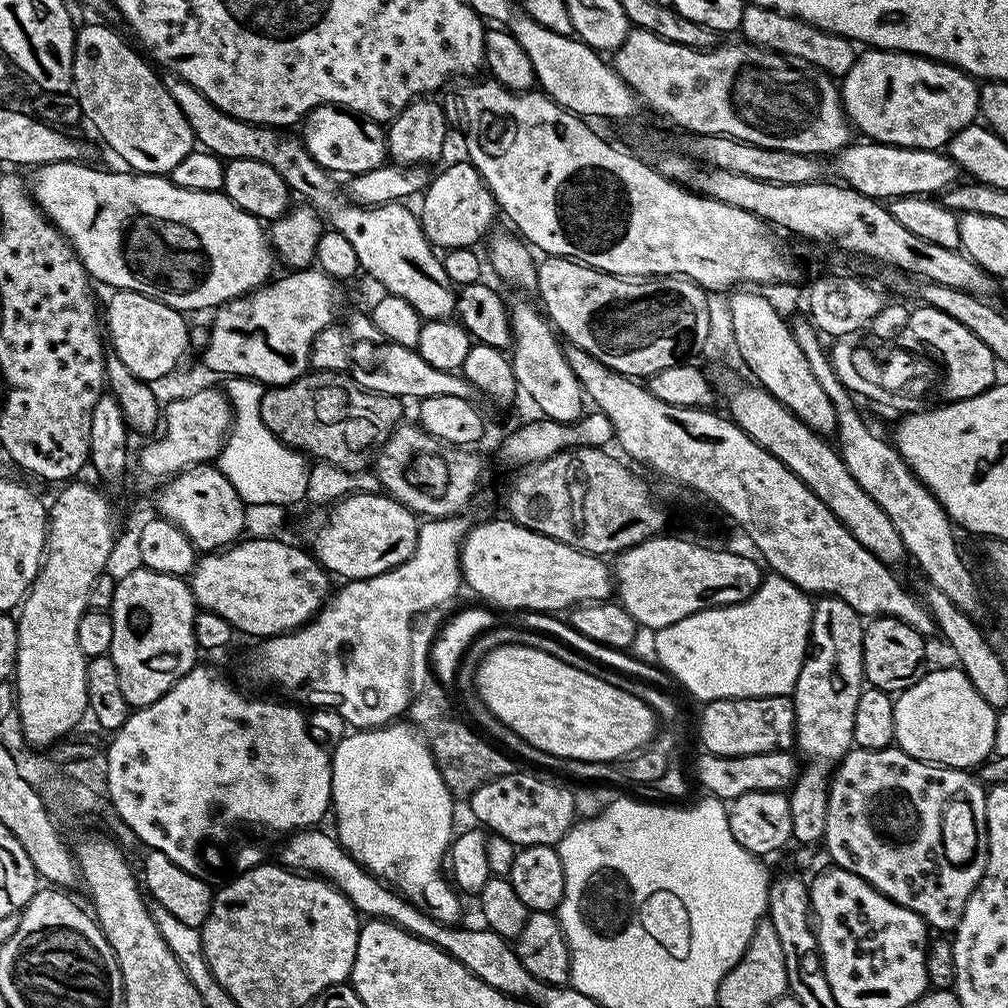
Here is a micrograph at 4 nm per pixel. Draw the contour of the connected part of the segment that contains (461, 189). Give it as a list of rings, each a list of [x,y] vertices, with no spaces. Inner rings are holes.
[[[467,162],[452,164],[433,175],[419,201],[418,215],[424,237],[440,250],[471,248],[479,245],[489,235],[488,227],[498,217],[496,199],[484,184],[476,167]],[[488,232],[488,233],[487,233]]]

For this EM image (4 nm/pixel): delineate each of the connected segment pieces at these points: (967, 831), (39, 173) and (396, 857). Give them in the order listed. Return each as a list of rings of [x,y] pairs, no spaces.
[[[889,746],[878,750],[866,750],[853,747],[845,754],[844,759],[836,766],[828,786],[828,809],[826,810],[826,830],[824,831],[823,847],[828,847],[828,856],[835,867],[850,870],[850,874],[858,874],[874,890],[878,890],[886,898],[898,902],[898,906],[906,906],[906,910],[914,910],[921,916],[929,929],[941,928],[941,933],[948,934],[955,930],[962,914],[966,910],[966,902],[970,894],[980,884],[988,861],[988,827],[986,826],[986,798],[988,793],[985,785],[971,771],[962,768],[941,768],[939,764],[928,764],[925,760],[906,754],[901,748]]]
[[[67,160],[66,162],[54,162],[53,164],[42,164],[35,169],[36,185],[33,183],[30,188],[31,195],[36,204],[47,214],[48,219],[55,224],[72,244],[72,249],[78,254],[78,258],[84,264],[89,277],[93,281],[101,280],[104,284],[109,284],[109,289],[123,290],[126,292],[137,292],[146,294],[166,306],[185,314],[194,310],[219,309],[230,300],[236,300],[239,296],[247,296],[249,292],[267,285],[273,279],[272,267],[278,264],[274,249],[266,235],[266,228],[255,216],[251,216],[246,210],[242,210],[234,203],[230,197],[225,196],[223,191],[219,192],[199,192],[198,190],[186,190],[182,186],[174,186],[174,182],[167,175],[145,176],[137,174],[131,170],[124,172],[103,172],[100,168],[88,168],[87,163]]]
[[[393,722],[379,728],[359,729],[344,735],[330,754],[332,814],[336,816],[335,835],[348,853],[365,869],[394,885],[429,916],[444,924],[459,923],[461,897],[442,877],[442,860],[454,840],[454,797],[445,784],[427,741],[409,723]]]

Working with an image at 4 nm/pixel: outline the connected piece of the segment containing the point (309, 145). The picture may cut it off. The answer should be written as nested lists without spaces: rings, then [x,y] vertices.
[[[319,104],[302,121],[302,139],[310,158],[333,174],[345,172],[348,178],[381,168],[389,159],[388,138],[381,121],[349,112],[343,106]]]

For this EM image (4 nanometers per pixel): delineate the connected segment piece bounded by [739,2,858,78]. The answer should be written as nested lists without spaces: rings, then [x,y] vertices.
[[[754,2],[745,7],[739,35],[749,44],[757,44],[760,48],[769,48],[771,52],[779,52],[780,55],[797,62],[811,64],[813,68],[819,68],[833,78],[843,78],[850,66],[854,66],[858,55],[857,45],[845,36],[824,32],[796,16],[787,16],[778,10],[763,8]]]

